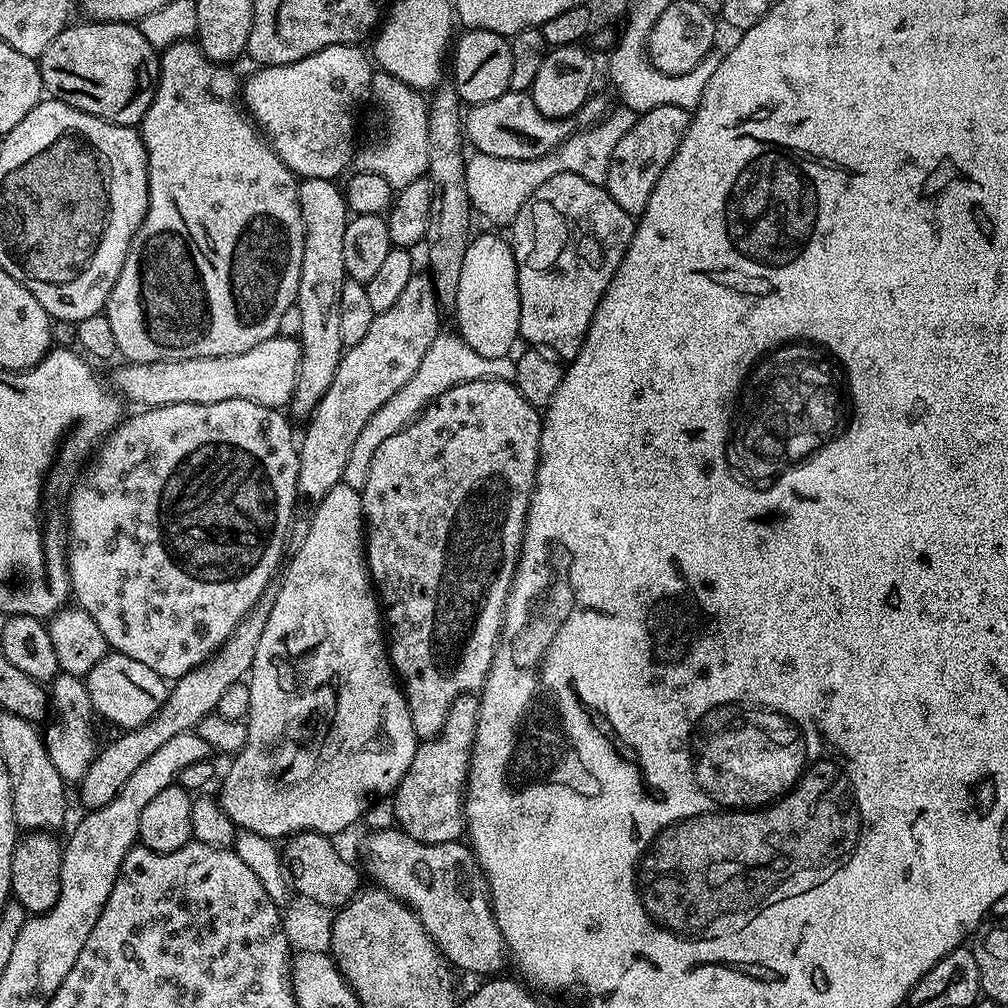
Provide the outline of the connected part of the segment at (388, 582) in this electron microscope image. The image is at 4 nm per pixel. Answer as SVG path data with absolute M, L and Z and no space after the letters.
M475 380L446 390L436 400L426 405L414 422L410 422L398 434L386 438L374 459L370 461L370 474L366 474L366 486L360 497L364 511L366 529L366 555L368 572L380 602L383 619L386 621L386 647L388 659L404 689L404 697L410 710L410 722L421 741L433 740L442 730L452 703L459 696L481 691L488 677L496 643L500 640L500 627L504 625L504 607L512 589L516 563L520 561L520 547L524 541L524 523L530 506L532 491L536 485L536 471L540 461L541 409L535 408L516 389L510 380Z

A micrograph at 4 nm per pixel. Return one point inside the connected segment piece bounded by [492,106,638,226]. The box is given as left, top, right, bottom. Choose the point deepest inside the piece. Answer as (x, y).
(586, 152)

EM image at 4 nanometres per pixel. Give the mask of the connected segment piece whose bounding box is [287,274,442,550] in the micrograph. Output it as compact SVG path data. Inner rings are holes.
M414 274L410 282L406 282L406 287L394 302L394 306L376 314L362 342L347 349L341 356L334 382L330 382L330 390L322 394L312 411L312 425L305 430L304 437L299 437L296 510L288 534L289 549L298 549L302 542L306 542L310 522L318 506L322 506L322 498L330 494L334 485L343 481L350 449L354 446L358 434L362 434L362 426L370 422L374 410L390 402L390 397L398 394L398 390L402 390L402 386L406 386L406 382L414 378L426 350L430 350L430 342L434 342L434 338L442 331L442 309L432 285L431 275L423 275Z

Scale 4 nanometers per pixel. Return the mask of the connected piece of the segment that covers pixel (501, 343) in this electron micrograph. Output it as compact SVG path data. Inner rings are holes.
M473 235L468 242L466 258L462 258L462 278L458 278L458 298L454 309L458 335L482 358L502 358L509 355L518 344L520 334L520 295L516 277L516 259L512 245L500 236Z

